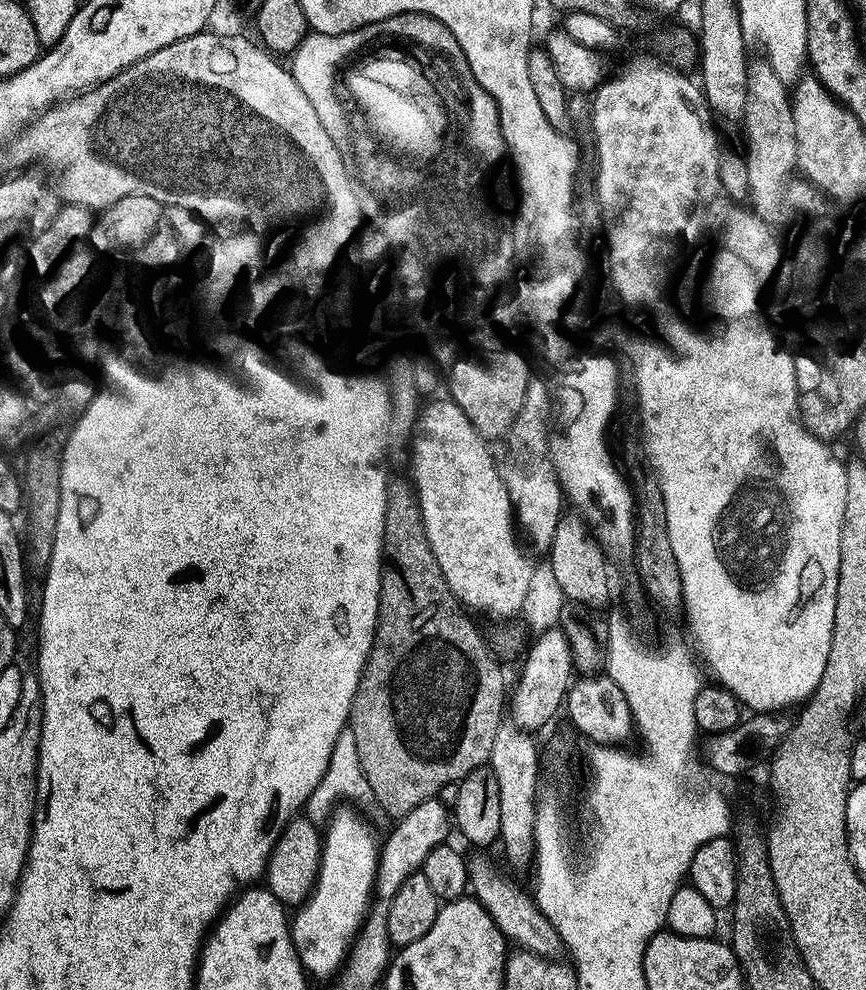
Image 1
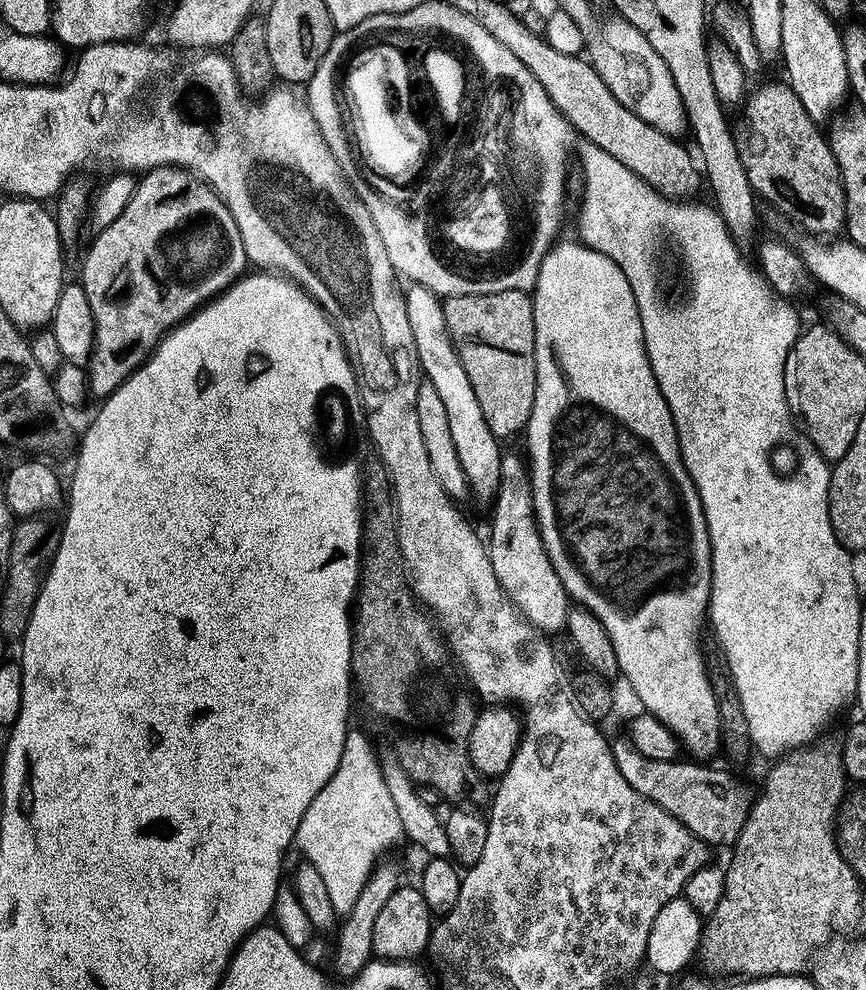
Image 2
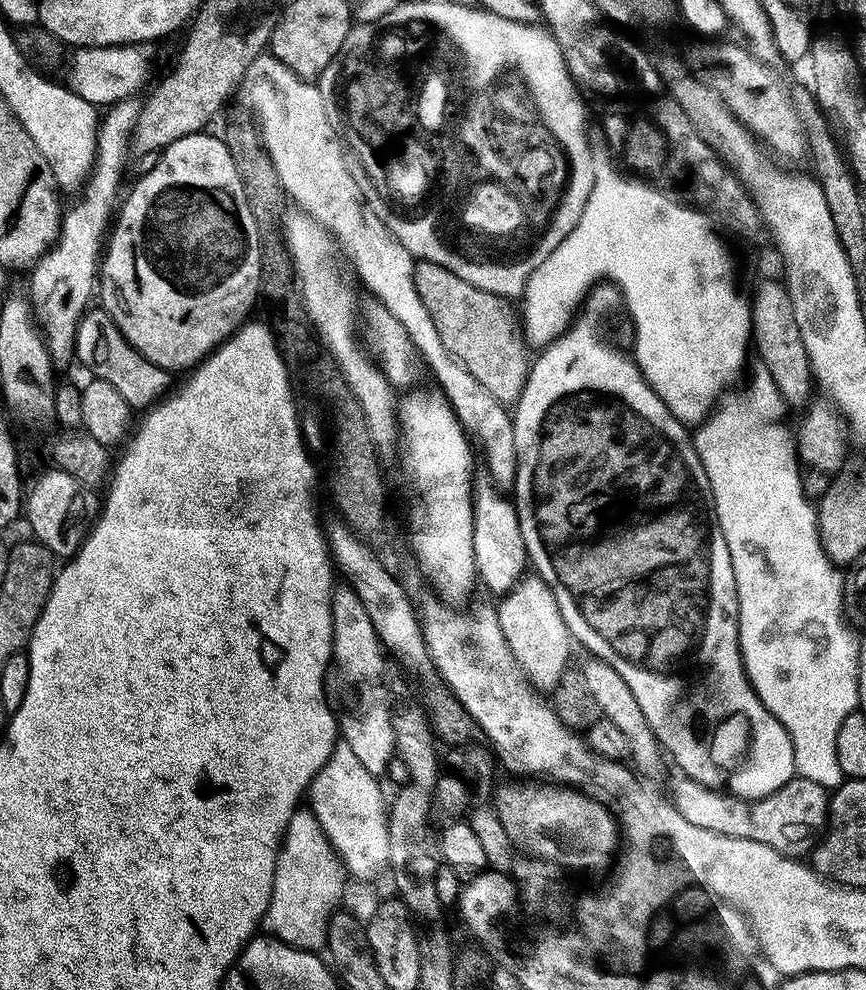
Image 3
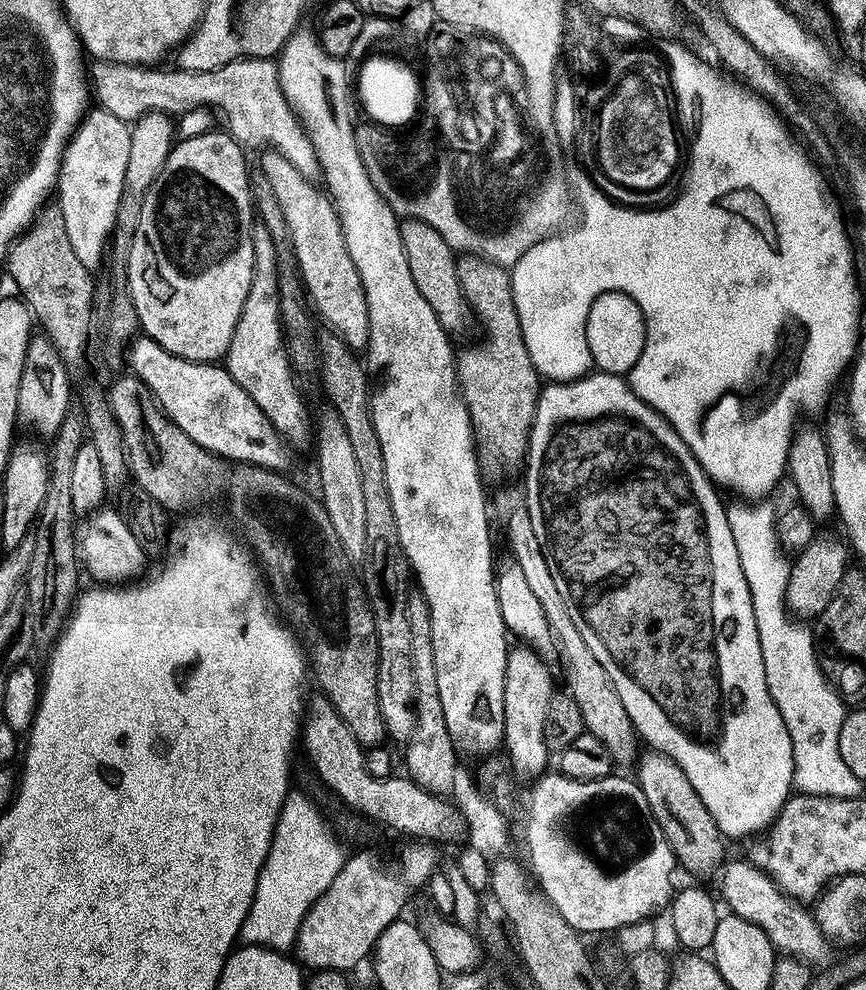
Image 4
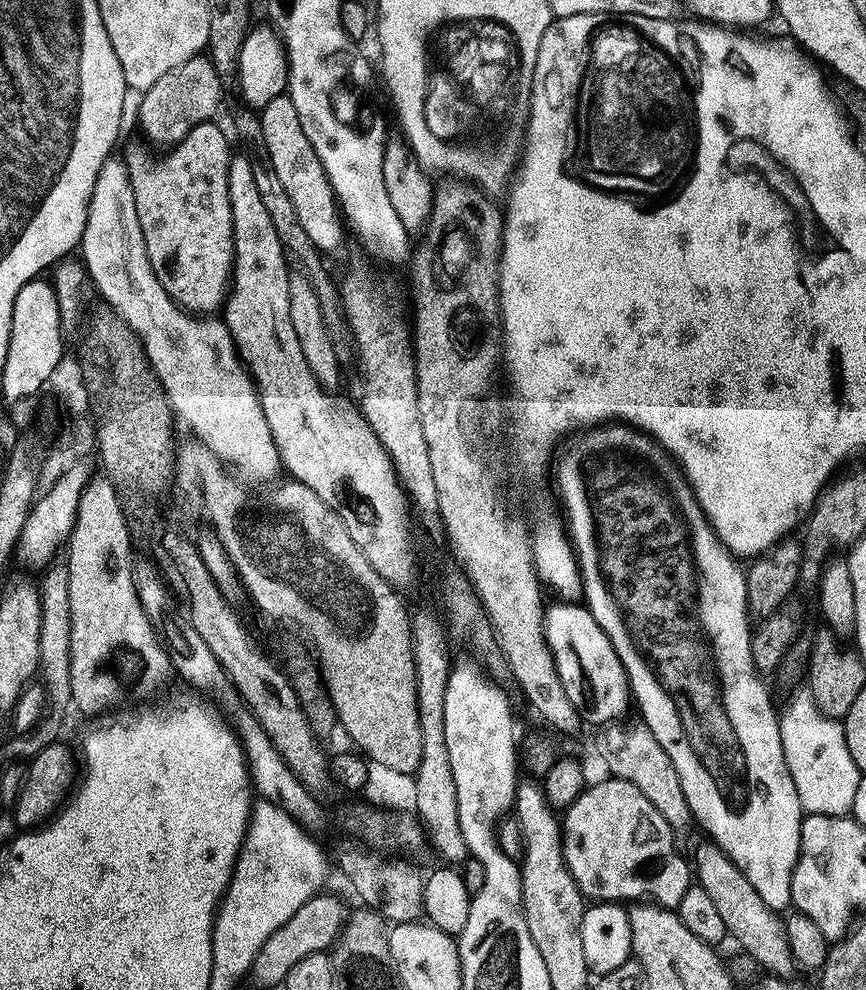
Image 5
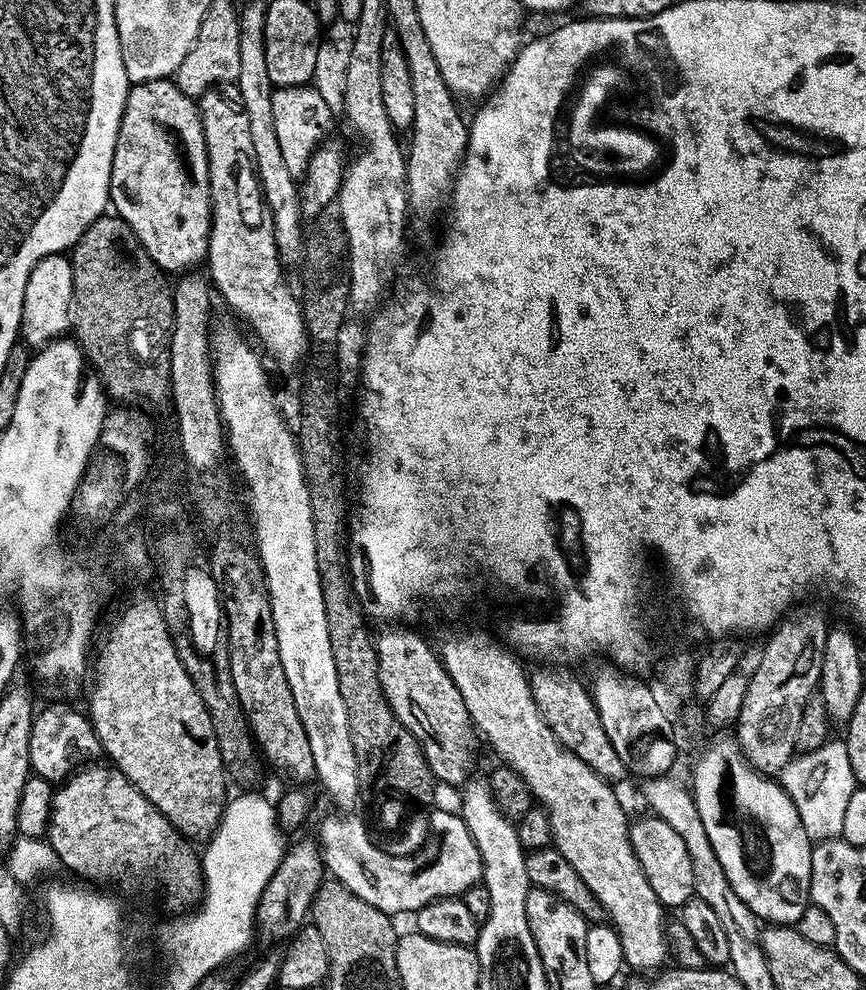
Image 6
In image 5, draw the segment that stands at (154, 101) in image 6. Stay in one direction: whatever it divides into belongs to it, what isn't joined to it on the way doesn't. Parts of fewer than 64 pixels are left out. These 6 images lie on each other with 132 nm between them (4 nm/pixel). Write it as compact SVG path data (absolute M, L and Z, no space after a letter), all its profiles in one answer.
M216 122L199 124L190 130L190 134L186 134L186 138L171 145L161 160L155 160L143 148L145 145L140 144L130 145L122 153L122 159L128 168L128 181L134 194L150 266L168 297L185 312L219 313L228 295L234 262L234 230L228 189L228 171L234 149L228 145L228 136Z

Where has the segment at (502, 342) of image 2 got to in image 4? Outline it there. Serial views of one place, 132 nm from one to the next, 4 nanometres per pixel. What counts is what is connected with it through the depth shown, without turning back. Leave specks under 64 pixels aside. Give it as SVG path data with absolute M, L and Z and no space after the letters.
M401 219L399 225L406 266L410 266L410 278L414 278L418 294L422 294L426 302L430 302L430 310L434 310L445 332L455 334L466 331L468 323L473 323L474 317L456 277L456 260L451 246L443 240L437 230L424 221Z

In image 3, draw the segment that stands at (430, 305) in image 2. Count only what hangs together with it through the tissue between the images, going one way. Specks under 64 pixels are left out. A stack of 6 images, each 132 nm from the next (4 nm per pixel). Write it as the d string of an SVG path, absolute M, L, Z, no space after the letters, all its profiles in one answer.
M477 475L472 494L472 533L474 534L474 558L479 583L484 583L492 592L509 592L520 579L520 564L529 563L528 552L524 548L522 530L518 522L516 505L508 500L503 491L497 488L487 475Z

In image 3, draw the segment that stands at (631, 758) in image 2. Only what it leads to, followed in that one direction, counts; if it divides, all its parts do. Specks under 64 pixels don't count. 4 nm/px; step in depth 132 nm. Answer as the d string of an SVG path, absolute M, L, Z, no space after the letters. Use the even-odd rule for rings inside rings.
M676 774L670 782L668 796L682 818L694 826L726 834L728 837L762 842L782 855L793 858L805 857L812 850L814 839L827 825L827 807L820 808L809 799L798 799L792 782L780 787L772 795L750 799L736 797L729 792L719 792L717 789L702 786L689 776ZM804 815L812 816L812 821L800 820L800 816Z

